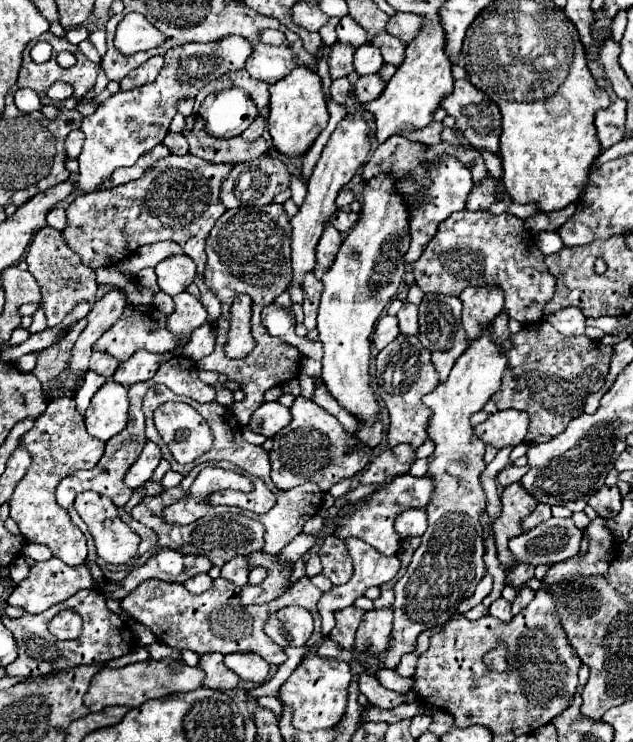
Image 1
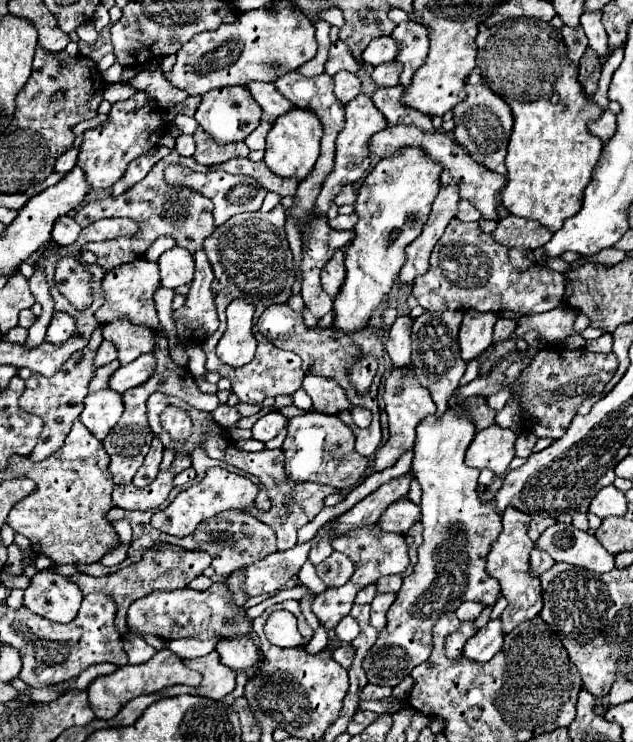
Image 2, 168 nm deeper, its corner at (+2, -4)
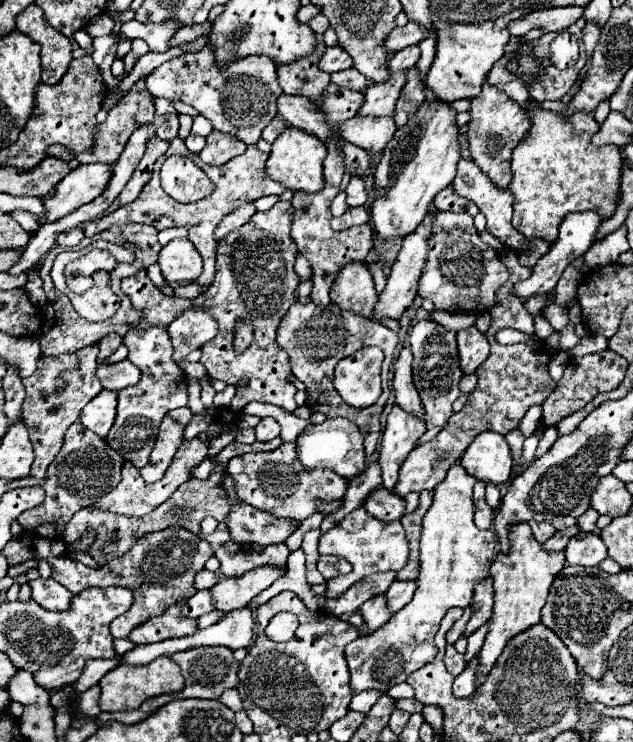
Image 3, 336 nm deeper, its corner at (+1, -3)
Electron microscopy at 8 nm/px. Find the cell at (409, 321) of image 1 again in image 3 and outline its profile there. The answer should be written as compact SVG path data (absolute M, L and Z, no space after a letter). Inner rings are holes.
M403 347L399 351L399 357L395 361L395 379L393 379L393 389L395 389L395 401L409 413L423 415L423 405L419 399L417 389L413 387L411 379L411 363L413 355L409 347Z

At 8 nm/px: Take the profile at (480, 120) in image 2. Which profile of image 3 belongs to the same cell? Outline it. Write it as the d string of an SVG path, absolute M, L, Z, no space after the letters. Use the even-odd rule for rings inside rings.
M483 83L481 93L471 99L469 115L471 121L467 123L467 141L469 141L471 159L497 187L505 189L511 181L511 169L509 169L511 151L525 137L525 133L531 127L531 121L527 119L525 109L517 101L513 101L511 97L507 97L503 91L495 89L489 83Z

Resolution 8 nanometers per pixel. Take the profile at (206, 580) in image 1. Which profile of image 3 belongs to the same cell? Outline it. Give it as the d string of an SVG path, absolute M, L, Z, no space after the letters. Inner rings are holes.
M201 569L197 575L195 575L195 589L211 589L215 583L217 583L217 575L207 571L207 569Z

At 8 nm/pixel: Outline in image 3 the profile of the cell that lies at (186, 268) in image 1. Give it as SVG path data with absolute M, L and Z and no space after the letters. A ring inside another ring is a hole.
M175 239L159 253L159 267L167 283L195 281L201 273L201 255L189 239Z

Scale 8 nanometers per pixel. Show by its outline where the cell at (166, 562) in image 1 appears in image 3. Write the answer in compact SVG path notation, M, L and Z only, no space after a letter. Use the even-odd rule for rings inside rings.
M169 527L165 531L145 535L131 547L131 551L127 555L123 555L121 559L119 557L111 559L105 567L99 567L99 569L85 567L83 563L73 561L69 557L53 557L51 549L49 549L49 539L37 539L35 551L39 553L41 559L43 557L49 559L49 563L53 565L51 577L57 583L61 583L63 587L67 587L71 593L79 593L93 585L95 587L119 585L119 587L127 587L133 591L131 609L111 623L111 635L117 639L127 637L133 627L147 621L149 617L161 615L169 605L173 605L181 599L193 597L197 593L197 589L193 587L193 577L197 571L203 569L205 561L213 555L213 549L205 539L191 535L191 531L187 531L183 527Z

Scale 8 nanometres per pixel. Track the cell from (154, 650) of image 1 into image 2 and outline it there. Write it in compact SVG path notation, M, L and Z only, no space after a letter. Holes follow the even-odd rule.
M130 632L126 636L122 636L122 640L124 640L124 652L128 654L130 664L144 664L156 654L156 650L152 646L148 646L144 638L138 638Z

